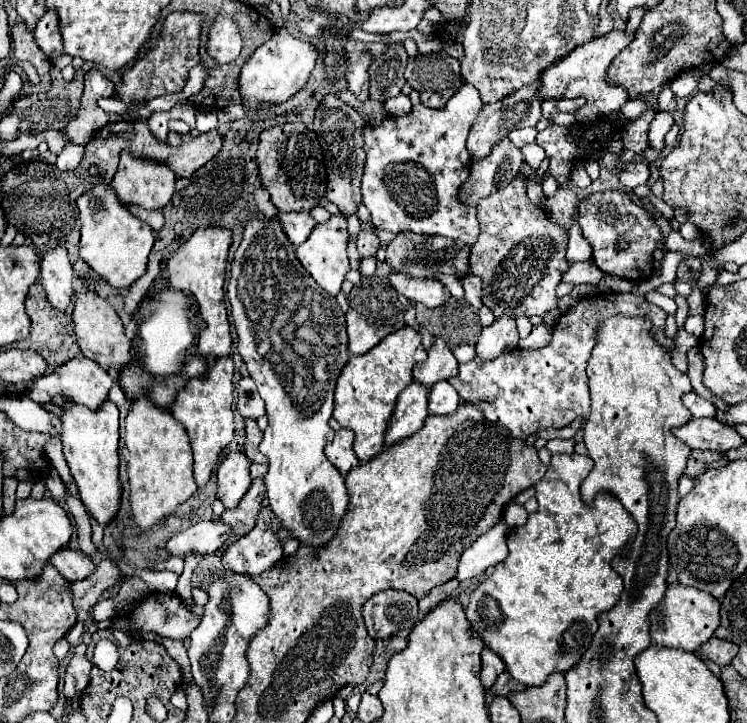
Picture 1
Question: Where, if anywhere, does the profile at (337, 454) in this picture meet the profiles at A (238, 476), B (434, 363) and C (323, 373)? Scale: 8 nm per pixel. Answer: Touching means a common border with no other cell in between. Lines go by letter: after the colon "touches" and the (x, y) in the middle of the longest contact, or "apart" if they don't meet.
A: apart
B: apart
C: touches (329, 459)

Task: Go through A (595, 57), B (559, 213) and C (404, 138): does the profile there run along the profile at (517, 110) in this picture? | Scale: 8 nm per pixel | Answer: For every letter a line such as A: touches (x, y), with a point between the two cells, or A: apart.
A: touches (537, 90)
B: apart
C: touches (468, 133)

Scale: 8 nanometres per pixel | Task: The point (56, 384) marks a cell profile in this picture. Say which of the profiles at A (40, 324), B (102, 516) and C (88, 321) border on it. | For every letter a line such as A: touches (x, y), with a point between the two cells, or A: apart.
A: touches (65, 361)
B: touches (87, 406)
C: touches (95, 363)

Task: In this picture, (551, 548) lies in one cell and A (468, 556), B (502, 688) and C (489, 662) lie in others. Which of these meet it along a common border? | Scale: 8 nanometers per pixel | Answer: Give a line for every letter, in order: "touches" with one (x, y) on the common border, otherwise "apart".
A: touches (507, 552)
B: touches (509, 674)
C: touches (497, 655)

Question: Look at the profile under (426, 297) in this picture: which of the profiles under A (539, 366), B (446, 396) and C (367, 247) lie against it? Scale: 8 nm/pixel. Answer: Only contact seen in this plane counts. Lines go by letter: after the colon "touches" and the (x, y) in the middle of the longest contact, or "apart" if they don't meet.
A: apart
B: apart
C: apart

